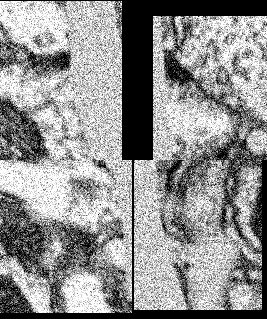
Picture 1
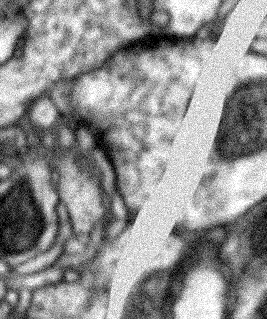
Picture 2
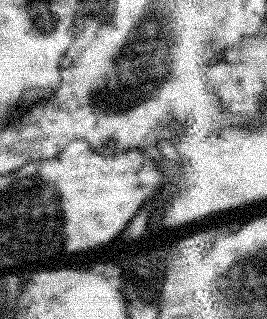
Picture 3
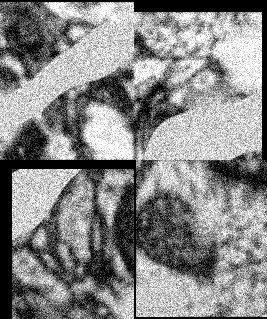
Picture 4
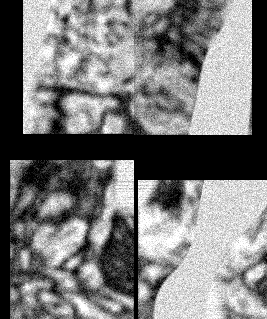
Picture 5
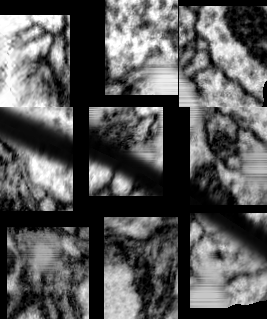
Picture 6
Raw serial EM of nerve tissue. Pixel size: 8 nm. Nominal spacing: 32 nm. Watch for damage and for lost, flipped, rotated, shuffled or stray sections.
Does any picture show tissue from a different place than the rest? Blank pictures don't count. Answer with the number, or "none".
3

